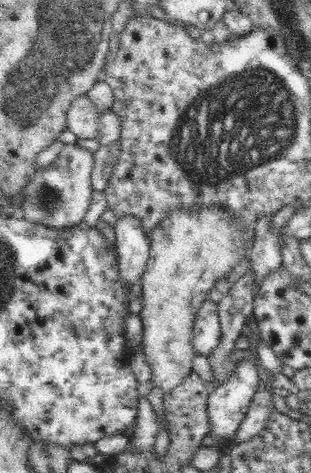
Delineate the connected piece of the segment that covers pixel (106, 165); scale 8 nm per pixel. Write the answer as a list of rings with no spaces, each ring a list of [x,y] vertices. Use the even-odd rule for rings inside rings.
[[[121,136],[108,143],[101,144],[99,150],[95,152],[95,164],[91,174],[94,190],[106,190],[121,154],[123,154]]]

